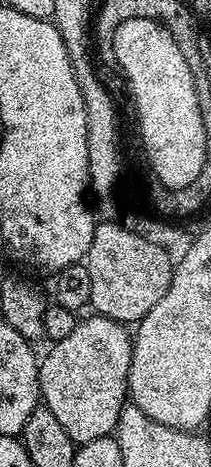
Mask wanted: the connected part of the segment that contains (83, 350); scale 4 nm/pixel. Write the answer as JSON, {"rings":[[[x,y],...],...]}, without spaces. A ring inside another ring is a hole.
{"rings":[[[95,313],[89,316],[89,319],[81,318],[67,337],[55,340],[51,344],[52,348],[39,360],[40,397],[43,406],[48,407],[54,417],[58,417],[62,429],[66,429],[66,433],[70,433],[70,437],[78,445],[112,435],[129,398],[128,374],[132,360],[133,336],[123,323]]]}

